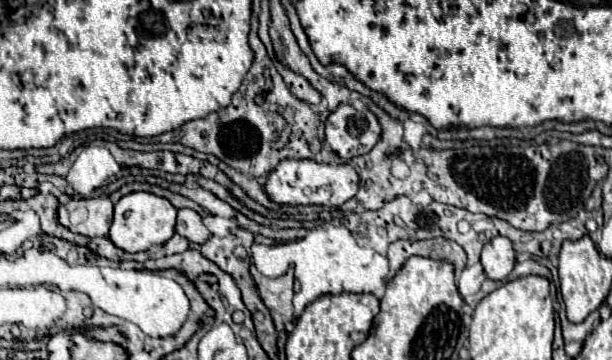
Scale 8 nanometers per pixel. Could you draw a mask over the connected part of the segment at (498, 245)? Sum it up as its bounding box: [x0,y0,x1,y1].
[481,236,515,280]

